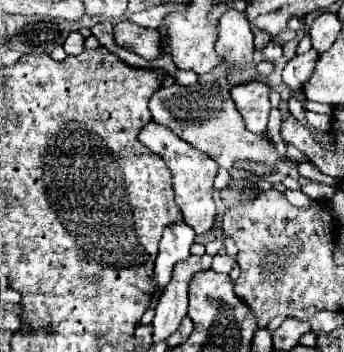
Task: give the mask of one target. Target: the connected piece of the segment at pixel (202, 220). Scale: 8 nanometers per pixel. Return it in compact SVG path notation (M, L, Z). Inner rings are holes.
M148 122L138 132L138 140L150 152L154 152L160 158L164 158L166 166L170 168L172 180L174 180L176 204L182 210L184 222L188 226L192 226L196 234L204 234L204 232L212 230L212 226L214 226L214 214L216 214L216 206L214 206L214 200L212 200L212 184L214 184L214 178L216 178L216 172L218 172L218 164L214 160L210 160L210 156L206 156L202 150L194 148L192 144L184 142L174 132L170 132L170 128L160 126L156 122Z

